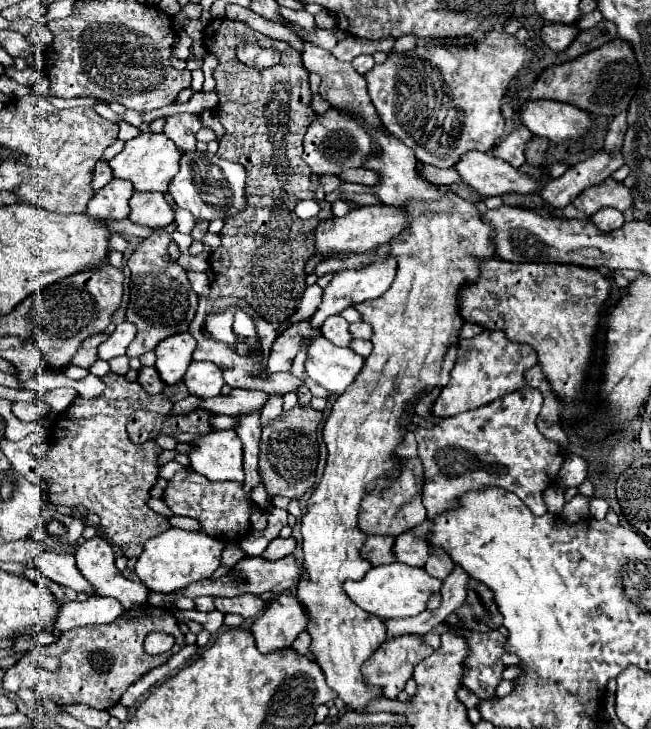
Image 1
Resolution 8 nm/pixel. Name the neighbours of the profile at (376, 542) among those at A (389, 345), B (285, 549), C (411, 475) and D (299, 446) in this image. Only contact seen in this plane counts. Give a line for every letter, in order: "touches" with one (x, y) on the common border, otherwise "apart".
A: touches (364, 554)
B: apart
C: touches (382, 535)
D: apart

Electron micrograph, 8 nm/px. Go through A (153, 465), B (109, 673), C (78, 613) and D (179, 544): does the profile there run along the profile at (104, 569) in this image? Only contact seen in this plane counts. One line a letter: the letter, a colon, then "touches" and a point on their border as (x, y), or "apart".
A: touches (107, 541)
B: touches (135, 607)
C: touches (112, 597)
D: touches (145, 585)

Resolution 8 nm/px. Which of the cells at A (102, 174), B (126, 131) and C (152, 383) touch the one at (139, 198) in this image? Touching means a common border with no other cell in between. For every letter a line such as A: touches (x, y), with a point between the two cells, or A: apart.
A: apart
B: apart
C: apart

